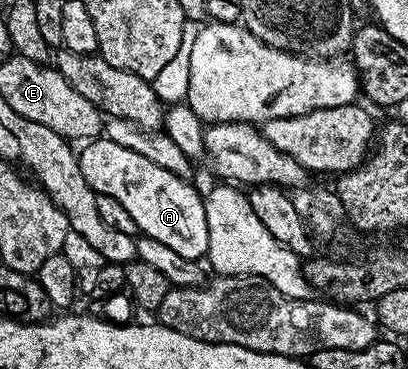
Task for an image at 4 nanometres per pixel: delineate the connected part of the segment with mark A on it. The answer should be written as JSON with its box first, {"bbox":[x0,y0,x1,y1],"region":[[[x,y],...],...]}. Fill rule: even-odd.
{"bbox":[79,137,208,261],"region":[[[104,137],[86,142],[82,147],[85,148],[79,151],[79,162],[87,185],[98,195],[115,197],[131,213],[131,221],[135,221],[142,236],[169,245],[182,257],[201,261],[208,256],[205,201],[202,192],[197,192],[189,179],[159,169],[155,161],[147,161],[147,157]]]}

